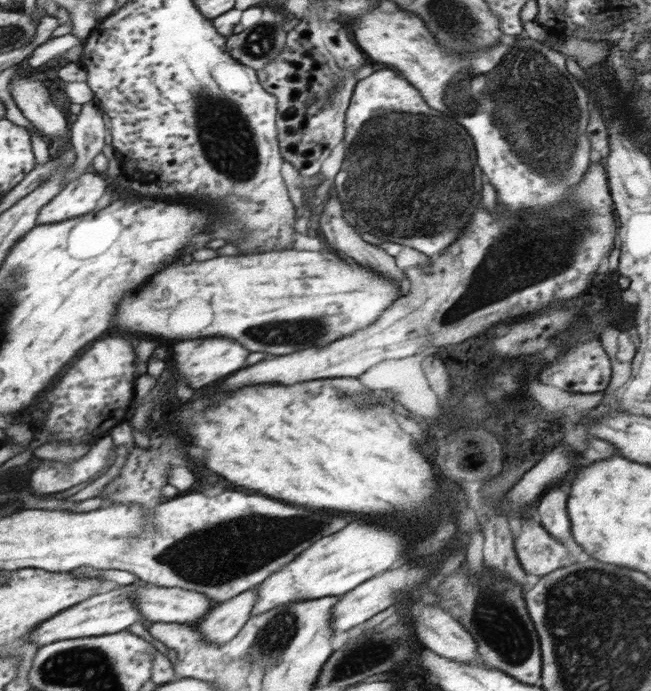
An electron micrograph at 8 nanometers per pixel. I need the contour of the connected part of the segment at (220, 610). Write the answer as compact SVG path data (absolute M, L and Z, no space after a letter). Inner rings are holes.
M254 587L232 600L216 603L206 619L199 623L200 631L214 644L231 643L251 621L258 602L260 588Z

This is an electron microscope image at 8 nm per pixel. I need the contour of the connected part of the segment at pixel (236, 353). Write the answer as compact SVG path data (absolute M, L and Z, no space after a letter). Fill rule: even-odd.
M206 338L206 340L188 340L182 342L174 348L174 362L176 362L176 372L184 374L180 380L184 380L190 388L200 390L204 386L210 386L218 380L224 380L226 376L242 370L246 366L246 360L250 356L250 350L238 344L236 340L226 340L226 338Z

